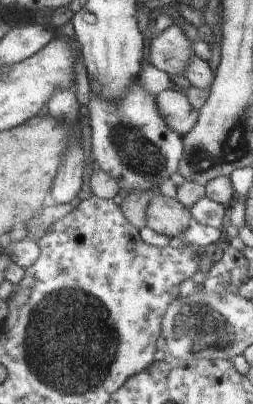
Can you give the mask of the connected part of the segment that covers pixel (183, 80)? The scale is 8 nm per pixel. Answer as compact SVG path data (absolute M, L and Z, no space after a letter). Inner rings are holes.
M169 75L175 85L174 89L162 91L156 96L163 119L170 124L179 135L187 135L198 121L198 109L195 109L189 97L183 95L182 88L193 86L184 75Z

